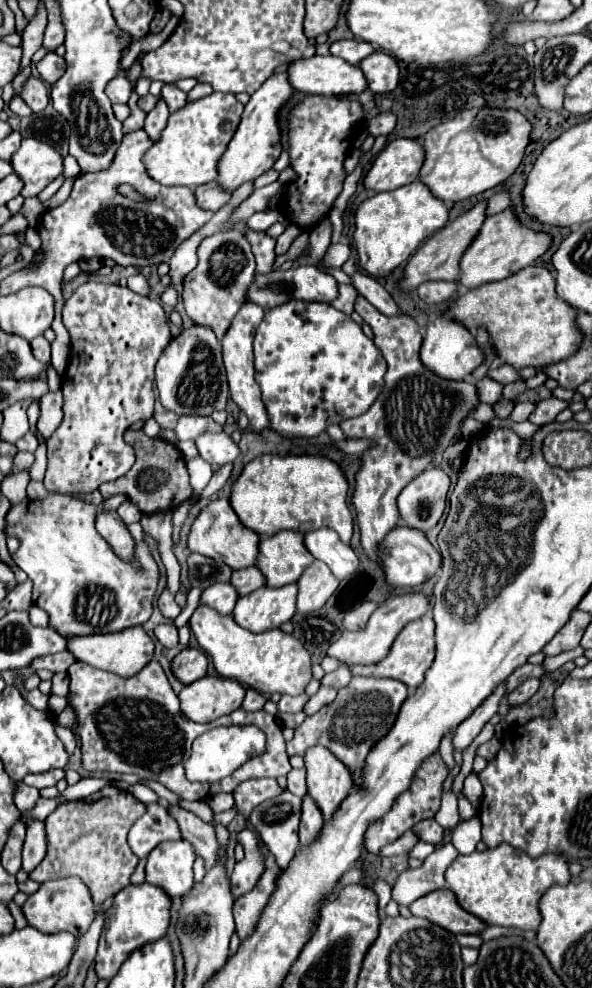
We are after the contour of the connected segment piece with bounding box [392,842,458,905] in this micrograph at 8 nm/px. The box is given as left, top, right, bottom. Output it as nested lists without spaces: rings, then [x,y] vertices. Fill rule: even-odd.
[[[451,842],[438,847],[432,855],[428,855],[418,869],[404,871],[392,889],[392,899],[398,905],[410,905],[412,901],[428,895],[430,891],[446,887],[444,871],[456,859],[458,851]]]

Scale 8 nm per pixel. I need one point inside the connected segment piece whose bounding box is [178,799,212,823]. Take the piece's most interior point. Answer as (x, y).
(199, 808)

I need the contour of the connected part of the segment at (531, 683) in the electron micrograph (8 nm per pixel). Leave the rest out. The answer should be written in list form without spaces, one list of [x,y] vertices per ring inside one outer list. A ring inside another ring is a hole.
[[[526,679],[524,683],[520,683],[520,685],[506,697],[508,707],[520,707],[520,705],[524,705],[524,703],[538,691],[538,685],[540,685],[538,679]]]

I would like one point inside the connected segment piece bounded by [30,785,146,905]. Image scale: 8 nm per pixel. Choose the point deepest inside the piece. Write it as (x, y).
(87, 838)

